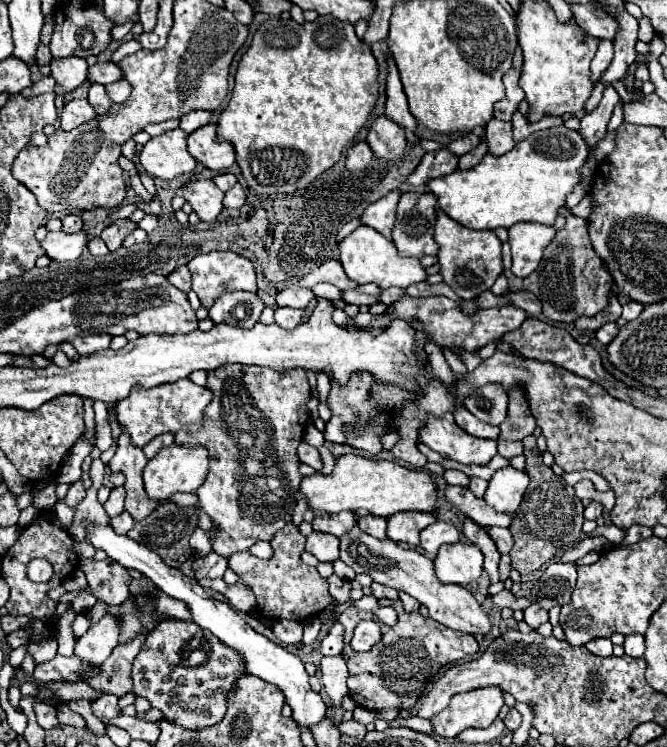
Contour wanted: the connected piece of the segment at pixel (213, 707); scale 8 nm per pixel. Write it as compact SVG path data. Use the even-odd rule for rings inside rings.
M164 619L156 625L154 631L148 633L148 637L146 637L136 661L134 661L132 681L134 681L134 693L138 697L148 699L154 709L160 709L162 719L176 723L176 725L190 729L190 731L200 731L200 729L212 727L222 721L222 717L228 709L226 707L228 693L234 691L236 679L242 677L244 673L246 673L246 667L244 667L242 655L236 649L222 645L222 641L218 641L218 637L214 637L212 633L206 633L206 629L200 629L198 625L194 625L194 621ZM204 643L210 647L208 655L202 653Z

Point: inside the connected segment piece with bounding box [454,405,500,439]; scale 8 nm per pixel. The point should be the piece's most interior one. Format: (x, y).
(465, 419)

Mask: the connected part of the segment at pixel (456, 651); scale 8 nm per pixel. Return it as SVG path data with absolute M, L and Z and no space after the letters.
M380 599L380 605L390 605L398 613L396 627L388 627L380 623L382 629L382 641L372 647L366 653L358 653L352 647L344 647L342 657L348 663L348 689L350 697L356 701L356 705L370 709L370 711L382 711L390 707L400 709L412 709L418 703L418 697L426 691L426 685L430 679L448 663L460 661L466 655L478 653L478 643L474 637L464 633L454 633L452 629L446 629L444 625L438 625L438 621L416 613L406 613L402 607L402 601L396 599Z

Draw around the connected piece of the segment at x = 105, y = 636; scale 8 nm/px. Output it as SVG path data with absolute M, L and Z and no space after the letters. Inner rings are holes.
M104 615L100 623L90 627L76 639L74 655L86 661L90 667L100 667L118 643L118 621L112 615Z

